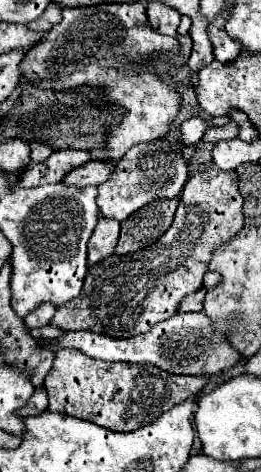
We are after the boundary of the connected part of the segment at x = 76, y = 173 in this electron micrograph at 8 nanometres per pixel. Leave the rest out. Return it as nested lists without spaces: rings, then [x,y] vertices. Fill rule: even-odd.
[[[90,160],[88,164],[72,170],[66,178],[64,184],[68,186],[98,186],[106,182],[116,166],[112,162],[102,162],[102,160]]]

